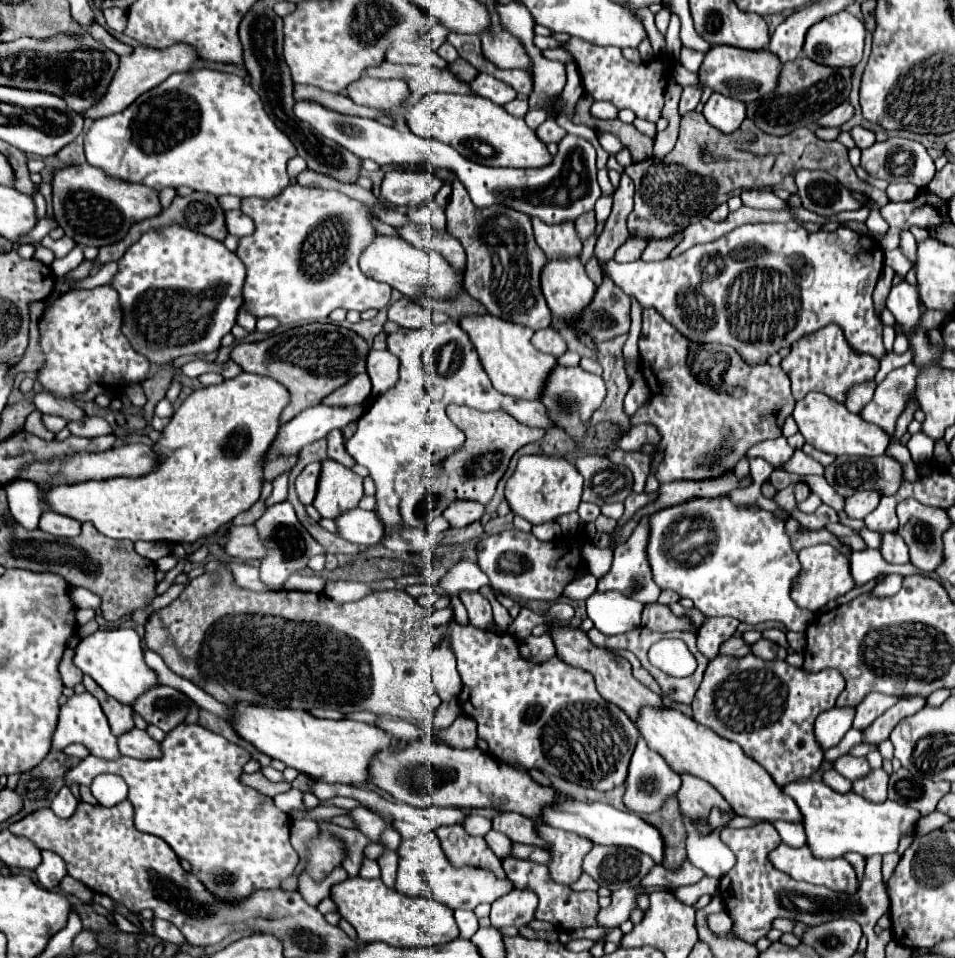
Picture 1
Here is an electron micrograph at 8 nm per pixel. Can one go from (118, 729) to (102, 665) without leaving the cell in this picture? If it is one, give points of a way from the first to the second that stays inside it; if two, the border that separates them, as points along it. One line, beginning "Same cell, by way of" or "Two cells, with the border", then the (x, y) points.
Two cells, with the border (85, 676), (92, 677), (108, 695), (115, 697), (123, 704), (132, 706)

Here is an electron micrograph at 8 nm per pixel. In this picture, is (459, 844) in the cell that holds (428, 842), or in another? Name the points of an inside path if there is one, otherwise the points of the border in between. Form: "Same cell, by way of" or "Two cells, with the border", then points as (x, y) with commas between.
Two cells, with the border (435, 831), (446, 857), (457, 868), (476, 866), (491, 869), (495, 876), (506, 878)

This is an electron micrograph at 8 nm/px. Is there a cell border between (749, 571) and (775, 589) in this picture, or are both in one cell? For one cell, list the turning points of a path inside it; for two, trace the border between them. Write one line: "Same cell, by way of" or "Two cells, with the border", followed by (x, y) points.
Same cell, by way of (763, 576)

